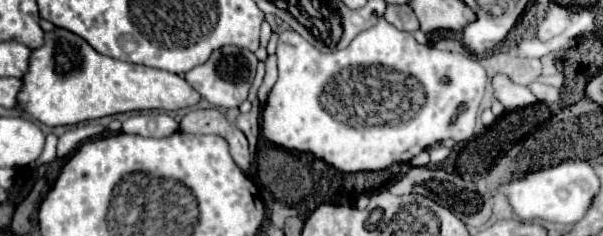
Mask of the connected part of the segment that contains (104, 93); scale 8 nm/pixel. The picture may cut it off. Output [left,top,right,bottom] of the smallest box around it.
[18,29,200,125]

